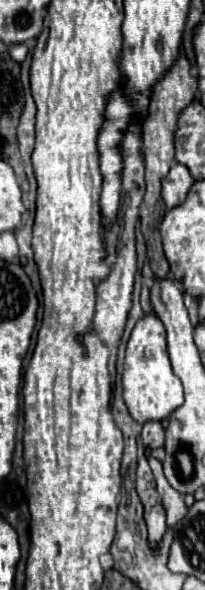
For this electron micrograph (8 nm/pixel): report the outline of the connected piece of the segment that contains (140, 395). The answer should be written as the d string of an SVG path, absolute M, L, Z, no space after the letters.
M153 312L145 314L135 324L135 328L129 336L127 350L125 350L123 400L125 400L131 416L139 424L145 424L149 420L163 420L175 408L179 408L183 404L183 386L181 386L181 380L173 374L169 354L167 354L165 326Z

